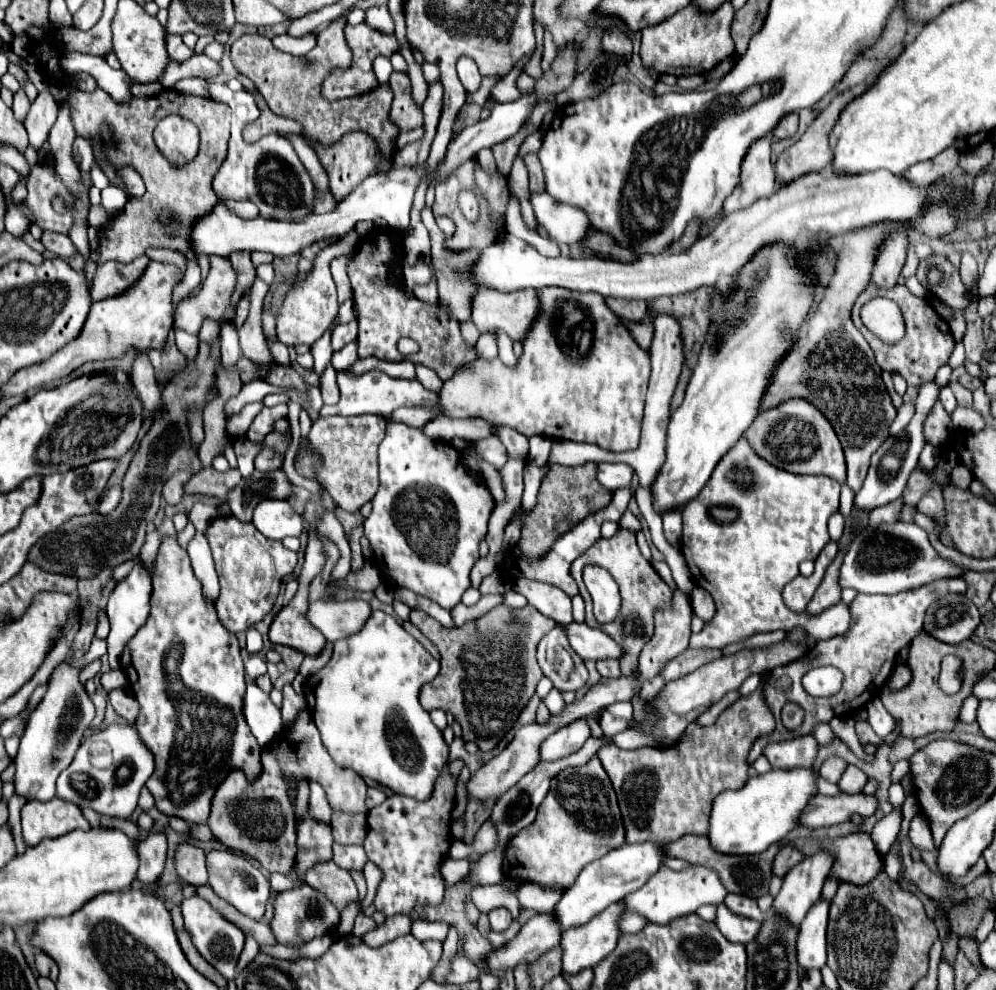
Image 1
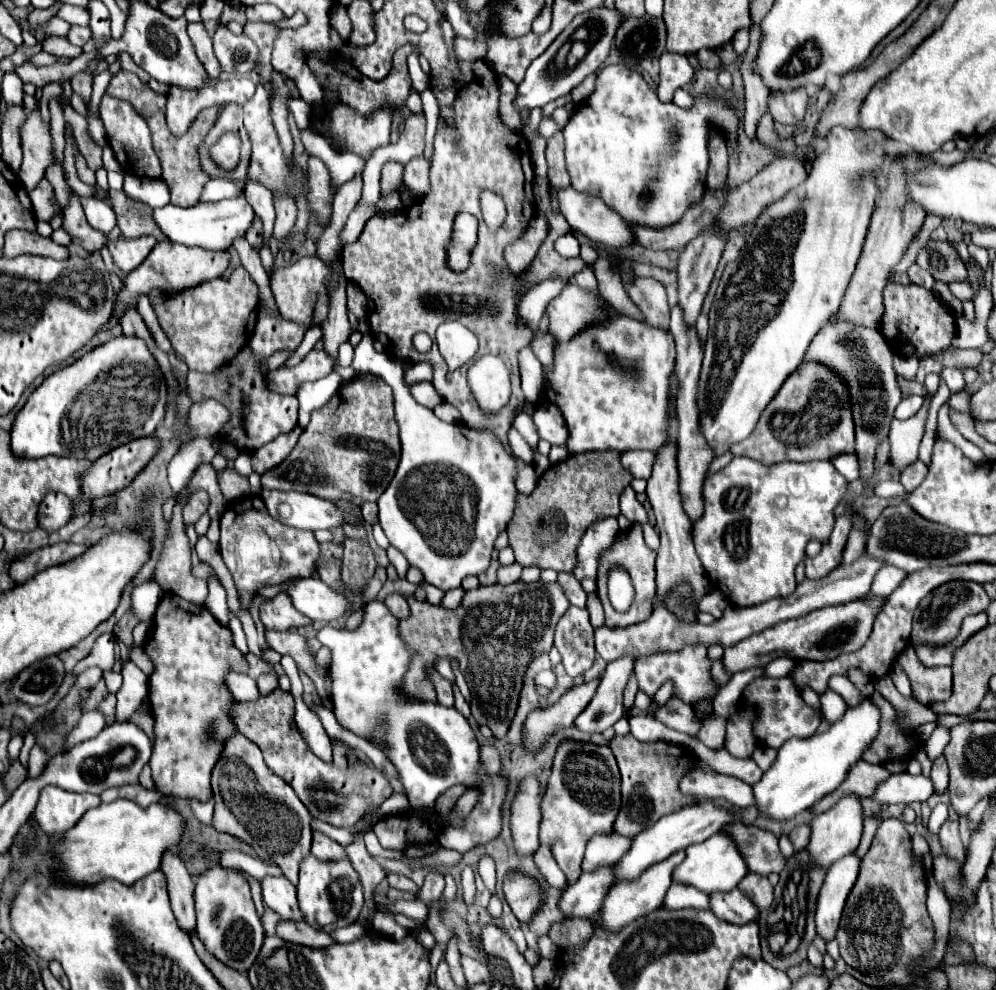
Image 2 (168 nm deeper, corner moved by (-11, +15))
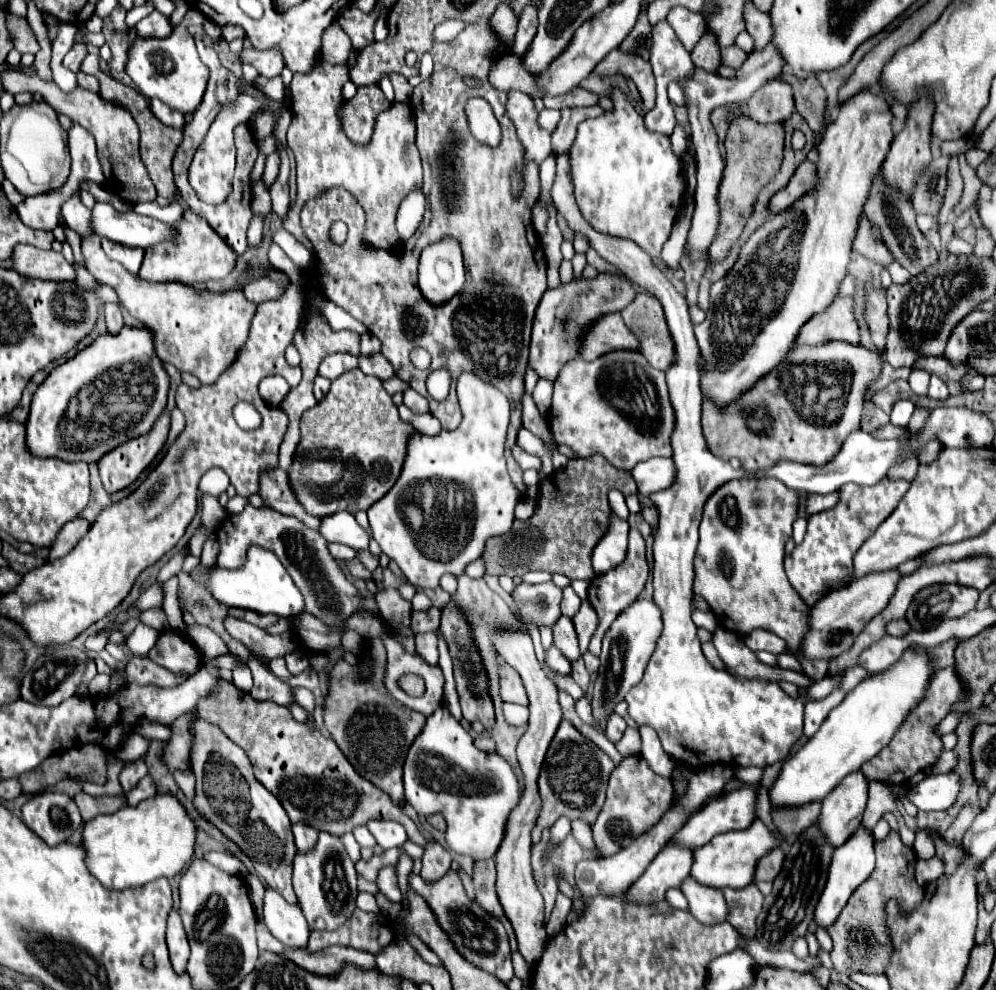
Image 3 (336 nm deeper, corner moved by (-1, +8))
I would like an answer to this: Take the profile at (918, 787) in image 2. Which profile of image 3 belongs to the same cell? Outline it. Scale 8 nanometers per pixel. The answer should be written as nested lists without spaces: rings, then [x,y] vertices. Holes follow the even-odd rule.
[[[954,771],[928,775],[910,787],[910,801],[922,811],[946,811],[956,803],[962,789],[962,777]]]

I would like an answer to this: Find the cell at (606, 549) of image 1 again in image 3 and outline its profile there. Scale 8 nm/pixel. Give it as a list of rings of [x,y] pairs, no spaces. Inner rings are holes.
[[[630,529],[630,543],[628,543],[628,551],[626,551],[626,559],[616,565],[614,569],[602,573],[602,575],[596,575],[592,581],[590,581],[590,587],[588,587],[588,601],[590,605],[594,607],[594,611],[598,613],[598,627],[592,635],[592,641],[588,645],[588,649],[598,655],[600,651],[600,643],[602,643],[602,635],[606,633],[606,629],[610,627],[610,623],[630,605],[634,603],[634,599],[638,599],[638,595],[642,593],[644,589],[644,583],[648,579],[648,563],[646,563],[646,553],[644,553],[644,537],[640,535],[638,529]]]

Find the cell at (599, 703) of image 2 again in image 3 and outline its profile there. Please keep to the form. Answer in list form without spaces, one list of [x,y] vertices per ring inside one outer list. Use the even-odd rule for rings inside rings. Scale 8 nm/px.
[[[636,599],[606,631],[602,639],[602,653],[600,653],[600,671],[598,679],[594,683],[594,695],[592,695],[592,709],[594,717],[600,723],[602,717],[610,715],[614,705],[624,701],[626,693],[642,679],[646,663],[650,661],[650,655],[654,653],[656,641],[662,635],[662,615],[660,607],[654,603],[654,599]]]

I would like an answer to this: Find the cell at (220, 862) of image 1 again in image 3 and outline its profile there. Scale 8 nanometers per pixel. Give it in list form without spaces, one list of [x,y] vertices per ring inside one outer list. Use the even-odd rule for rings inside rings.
[[[266,889],[264,923],[284,947],[304,949],[308,945],[310,929],[300,907],[286,903],[274,889]]]

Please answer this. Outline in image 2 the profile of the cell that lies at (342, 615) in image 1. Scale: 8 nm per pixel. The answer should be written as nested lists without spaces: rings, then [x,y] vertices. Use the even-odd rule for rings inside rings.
[[[300,578],[296,586],[288,588],[288,594],[296,610],[312,620],[338,620],[352,608],[352,602],[346,594],[330,588],[318,578]]]

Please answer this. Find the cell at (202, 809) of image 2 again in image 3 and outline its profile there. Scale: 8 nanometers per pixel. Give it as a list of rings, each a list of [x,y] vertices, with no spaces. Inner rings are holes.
[[[188,769],[188,771],[174,771],[174,779],[176,779],[178,787],[184,791],[184,795],[188,799],[192,799],[194,797],[194,773],[192,773],[192,769]]]

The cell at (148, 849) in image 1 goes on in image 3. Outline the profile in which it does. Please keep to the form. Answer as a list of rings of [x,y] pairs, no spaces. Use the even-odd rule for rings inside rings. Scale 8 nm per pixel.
[[[172,911],[168,917],[168,931],[166,931],[166,943],[170,951],[170,963],[176,973],[186,973],[186,963],[188,963],[188,939],[180,921],[178,911]]]

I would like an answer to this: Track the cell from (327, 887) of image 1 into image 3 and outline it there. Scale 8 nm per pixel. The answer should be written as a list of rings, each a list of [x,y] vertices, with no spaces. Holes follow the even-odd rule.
[[[296,823],[296,825],[292,825],[292,833],[294,833],[294,841],[296,841],[298,851],[304,853],[314,847],[316,835],[318,835],[318,831],[314,831],[314,827],[304,825],[304,823]]]

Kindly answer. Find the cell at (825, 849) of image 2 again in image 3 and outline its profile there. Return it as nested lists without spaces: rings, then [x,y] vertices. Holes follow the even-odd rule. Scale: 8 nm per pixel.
[[[854,771],[838,783],[834,791],[822,801],[818,825],[826,841],[834,847],[842,845],[860,825],[868,801],[868,779]]]

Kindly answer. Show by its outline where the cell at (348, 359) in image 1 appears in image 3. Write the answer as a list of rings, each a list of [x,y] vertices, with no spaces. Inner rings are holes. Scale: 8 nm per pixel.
[[[334,353],[334,355],[328,355],[320,369],[318,369],[318,375],[334,381],[336,377],[340,377],[344,371],[348,369],[354,369],[358,365],[358,357],[354,355],[348,355],[348,353]]]

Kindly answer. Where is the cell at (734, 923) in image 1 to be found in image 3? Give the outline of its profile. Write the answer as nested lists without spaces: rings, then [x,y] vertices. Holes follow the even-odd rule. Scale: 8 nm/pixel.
[[[686,877],[680,885],[680,891],[690,903],[690,913],[704,925],[716,925],[726,921],[726,901],[722,889],[700,885],[694,877]]]

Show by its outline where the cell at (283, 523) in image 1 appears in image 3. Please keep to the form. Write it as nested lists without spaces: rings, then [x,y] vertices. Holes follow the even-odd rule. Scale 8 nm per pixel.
[[[340,511],[334,515],[322,517],[320,533],[328,541],[344,543],[348,547],[354,547],[356,551],[368,549],[368,545],[370,545],[370,533],[364,527],[360,527],[358,521],[354,519],[354,515],[348,511]]]

